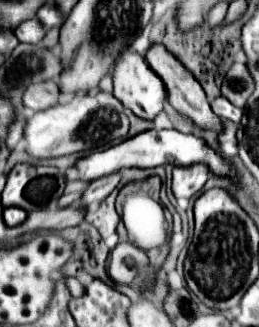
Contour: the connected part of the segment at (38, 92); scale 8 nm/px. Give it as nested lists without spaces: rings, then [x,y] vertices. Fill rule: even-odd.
[[[40,82],[28,86],[28,90],[22,96],[22,102],[30,110],[44,110],[60,102],[60,88],[56,82]]]

